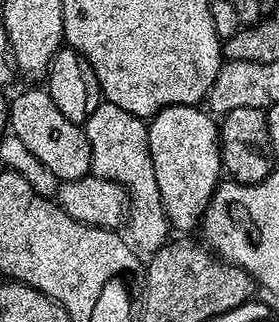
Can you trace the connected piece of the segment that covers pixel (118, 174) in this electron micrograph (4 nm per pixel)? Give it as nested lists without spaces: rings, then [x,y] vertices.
[[[99,103],[96,111],[92,111],[92,115],[86,120],[84,128],[88,147],[92,151],[90,167],[93,176],[103,177],[112,183],[120,183],[120,187],[126,191],[128,216],[124,225],[125,228],[130,228],[129,240],[135,250],[143,254],[157,253],[167,244],[172,226],[162,206],[160,187],[156,187],[156,167],[152,167],[150,130],[147,122],[124,111],[124,107]]]

